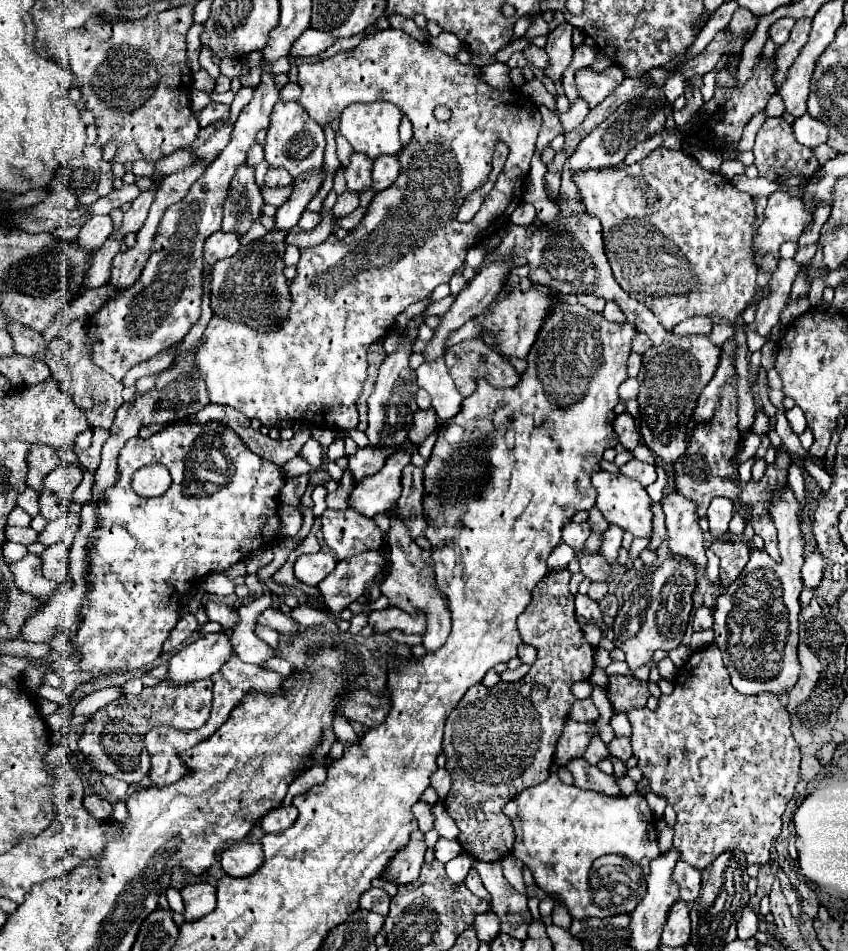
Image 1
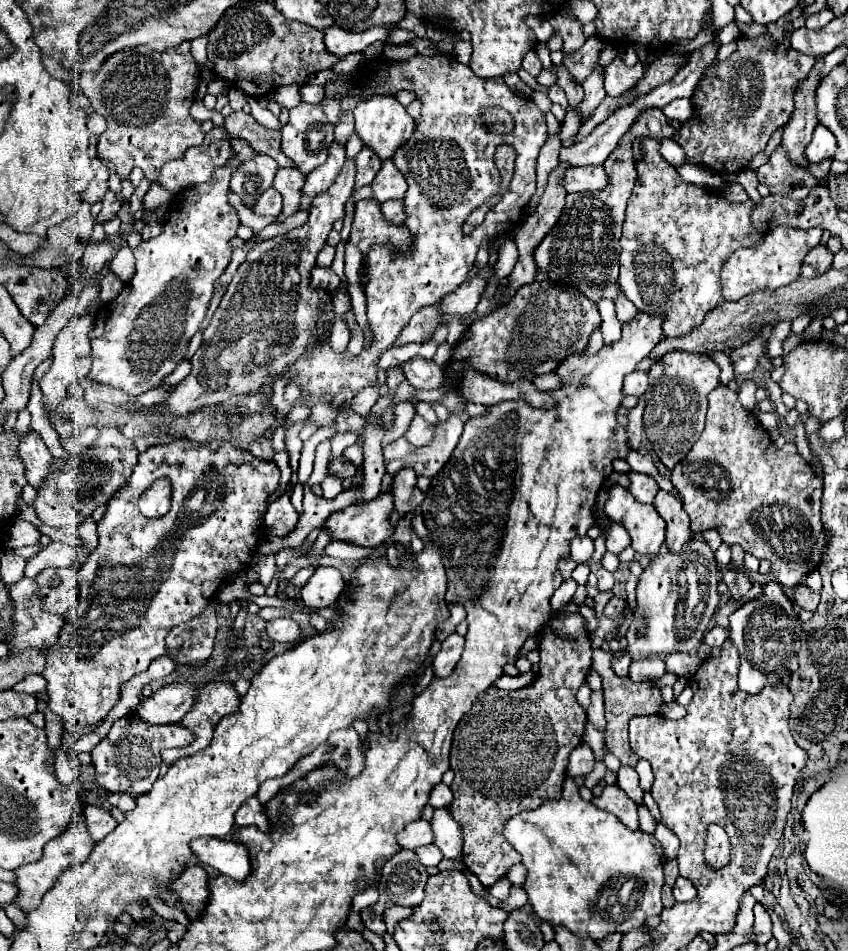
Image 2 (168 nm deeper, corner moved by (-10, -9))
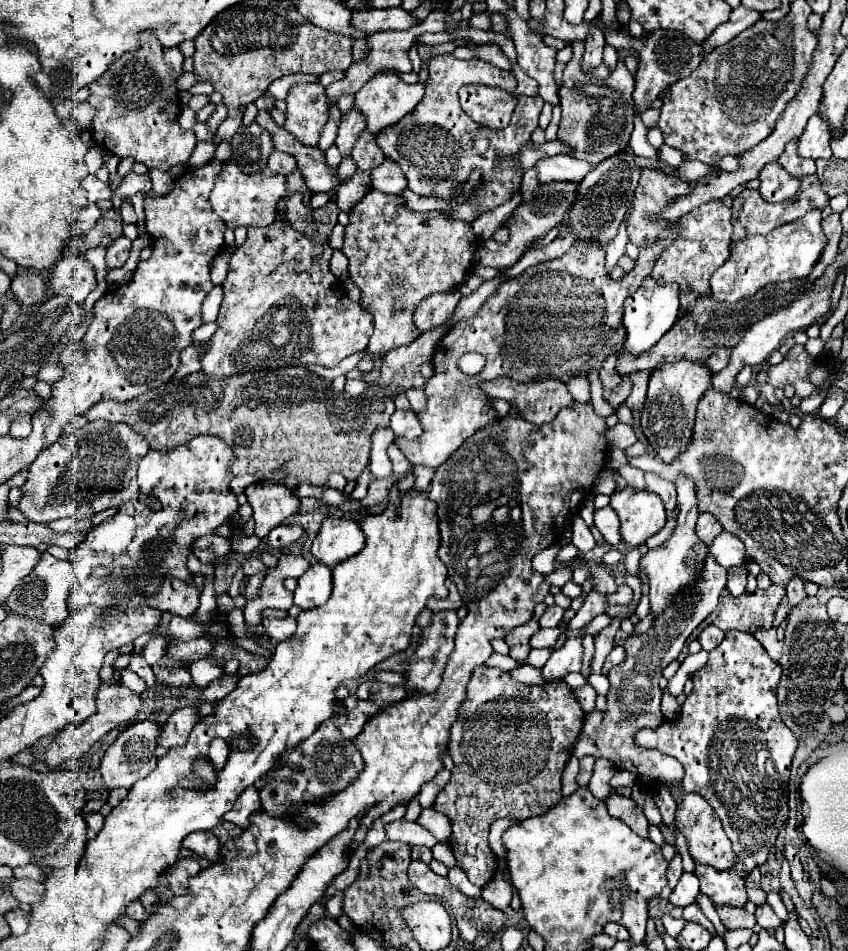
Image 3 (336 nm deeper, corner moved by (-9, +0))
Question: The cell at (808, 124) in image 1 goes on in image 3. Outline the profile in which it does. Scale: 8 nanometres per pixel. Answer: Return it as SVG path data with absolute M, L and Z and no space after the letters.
M817 114L809 118L803 134L799 136L799 148L797 152L803 158L831 158L831 134L829 134L829 126L827 122L823 122L823 118L819 118Z

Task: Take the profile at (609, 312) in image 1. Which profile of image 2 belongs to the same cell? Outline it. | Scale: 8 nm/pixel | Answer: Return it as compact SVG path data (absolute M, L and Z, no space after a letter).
M622 293L616 297L616 315L618 315L618 319L622 321L622 323L626 323L628 319L632 319L632 315L636 315L636 307L634 307L634 303L630 303Z

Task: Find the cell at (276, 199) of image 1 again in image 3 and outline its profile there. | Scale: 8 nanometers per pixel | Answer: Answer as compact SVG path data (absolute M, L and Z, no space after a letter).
M235 160L225 162L215 188L211 192L211 206L213 210L219 214L219 218L229 226L229 228L237 228L237 226L269 226L275 220L275 204L279 202L279 198L283 196L283 190L287 188L287 178L283 174L271 174L265 176L263 172L257 174L243 174L239 172L239 168L235 166Z

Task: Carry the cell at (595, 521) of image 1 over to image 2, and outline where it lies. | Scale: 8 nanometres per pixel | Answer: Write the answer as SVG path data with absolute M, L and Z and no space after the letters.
M602 563L590 565L590 571L592 571L592 573L596 575L596 579L598 579L598 583L596 583L598 591L612 591L612 587L614 587L614 577L612 577L612 573L608 573L608 571L602 567Z

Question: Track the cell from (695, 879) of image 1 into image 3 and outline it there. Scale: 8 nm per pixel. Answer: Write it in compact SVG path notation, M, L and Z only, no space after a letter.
M683 872L683 876L679 878L677 886L673 888L671 896L669 896L669 902L675 904L675 906L689 906L695 902L699 894L699 878L691 872Z

